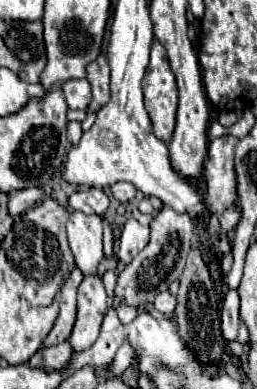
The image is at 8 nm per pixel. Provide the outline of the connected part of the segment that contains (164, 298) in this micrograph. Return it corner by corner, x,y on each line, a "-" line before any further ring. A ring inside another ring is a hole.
163,291
163,293
159,293
159,295
155,297
153,307
155,307
159,313
163,313
163,315
169,317
169,315
173,313
173,309
175,309
175,297
173,297
169,291

